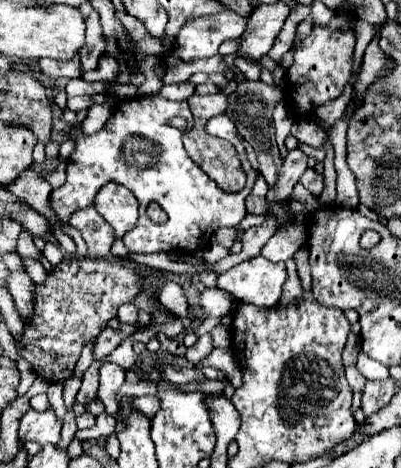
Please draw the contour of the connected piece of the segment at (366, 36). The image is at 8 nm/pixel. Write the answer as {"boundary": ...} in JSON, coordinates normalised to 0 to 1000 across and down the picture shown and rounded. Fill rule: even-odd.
{"boundary":[[[890,41],[890,49],[885,49],[885,75],[890,75],[890,100],[885,100],[885,118],[880,118],[880,160],[895,152],[905,113],[915,105],[920,88],[930,83],[930,53],[915,49],[915,45],[905,45],[905,41]]]}

